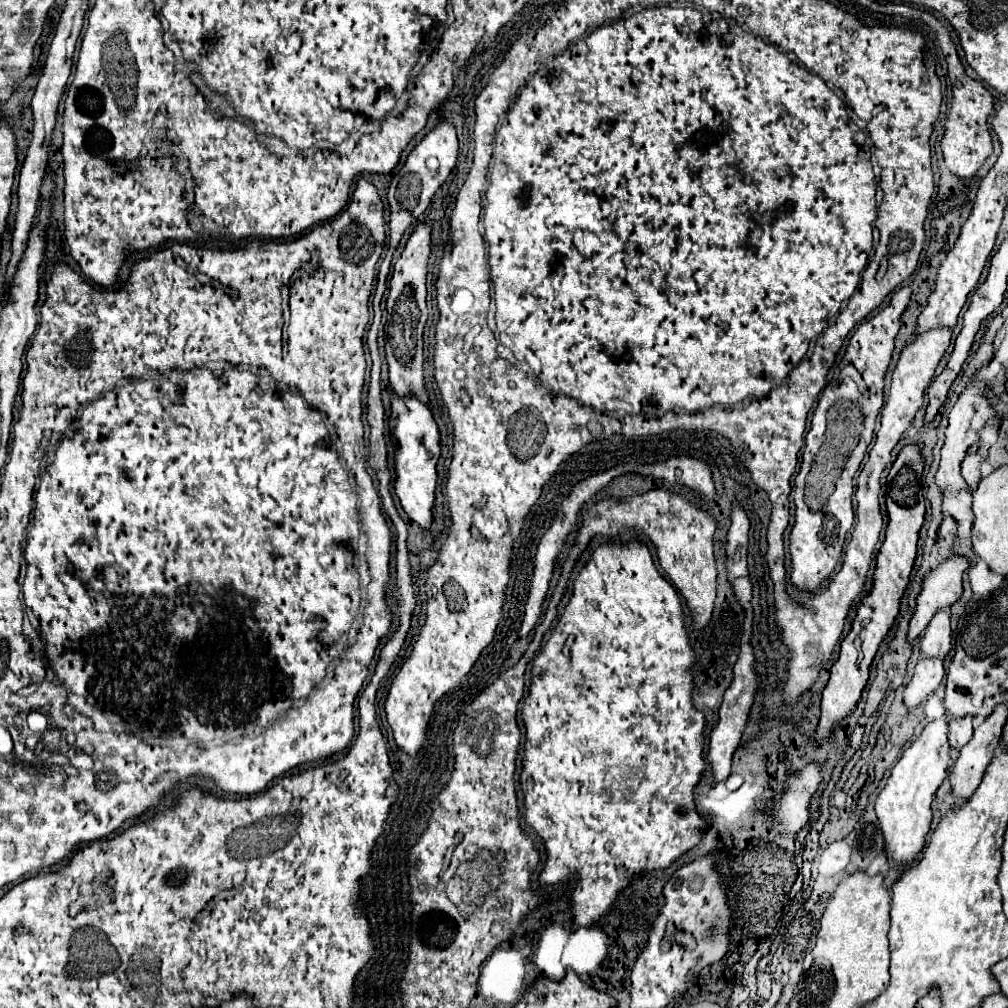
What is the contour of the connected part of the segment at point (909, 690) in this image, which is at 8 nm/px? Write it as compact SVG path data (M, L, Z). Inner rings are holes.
M920 660L916 664L914 676L904 688L904 704L908 710L920 706L942 682L944 668L942 660Z

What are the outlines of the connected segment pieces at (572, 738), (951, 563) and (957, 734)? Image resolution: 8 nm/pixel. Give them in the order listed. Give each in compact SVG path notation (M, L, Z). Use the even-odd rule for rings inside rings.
M638 540L626 546L618 542L602 544L594 550L592 558L580 570L574 582L574 592L572 592L570 602L564 608L564 614L560 616L556 628L552 630L546 646L536 654L532 662L532 684L522 704L526 744L524 744L524 768L520 774L522 778L520 788L524 792L524 802L526 802L526 822L544 840L544 848L546 848L546 864L540 874L540 886L566 884L570 878L576 878L576 884L570 890L570 908L574 914L572 928L598 924L602 916L606 916L612 910L616 896L630 884L630 878L634 874L668 868L680 854L688 852L700 842L698 830L706 822L702 816L696 816L694 802L692 802L692 790L698 784L700 774L706 770L706 760L702 758L704 714L692 706L694 676L690 670L696 658L688 642L688 634L684 630L682 608L678 602L678 594L674 592L674 586L658 588L658 584L648 584L648 570L654 570L652 554ZM620 866L624 866L626 870L620 872Z
M952 556L938 568L926 574L922 592L916 600L916 612L910 620L910 642L930 624L940 608L952 606L962 594L962 574L968 570L968 560Z
M972 716L952 720L952 724L948 728L948 740L950 740L952 748L956 748L956 750L964 748L972 740Z

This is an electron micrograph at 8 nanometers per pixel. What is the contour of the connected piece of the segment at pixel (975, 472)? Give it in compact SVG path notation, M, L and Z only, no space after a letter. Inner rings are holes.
M966 454L966 458L962 460L960 468L962 468L962 478L966 480L966 484L976 490L978 488L978 480L980 480L980 464L982 458L978 454Z

